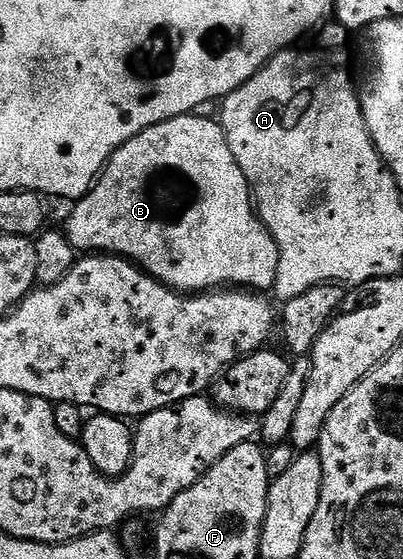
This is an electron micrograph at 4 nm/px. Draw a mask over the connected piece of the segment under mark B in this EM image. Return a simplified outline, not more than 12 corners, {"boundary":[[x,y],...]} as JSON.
{"boundary":[[220,126],[129,139],[76,251],[184,295],[275,288],[279,248]]}

